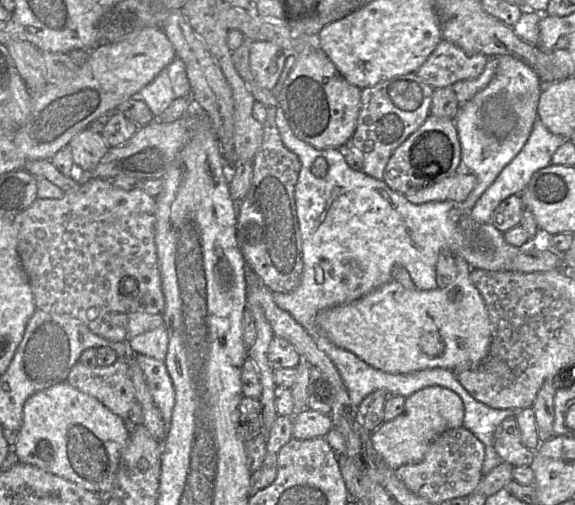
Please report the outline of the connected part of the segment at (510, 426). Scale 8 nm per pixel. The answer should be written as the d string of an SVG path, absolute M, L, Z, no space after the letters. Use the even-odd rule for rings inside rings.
M515 416L503 420L494 432L493 446L501 461L512 466L530 466L534 452L525 447Z

